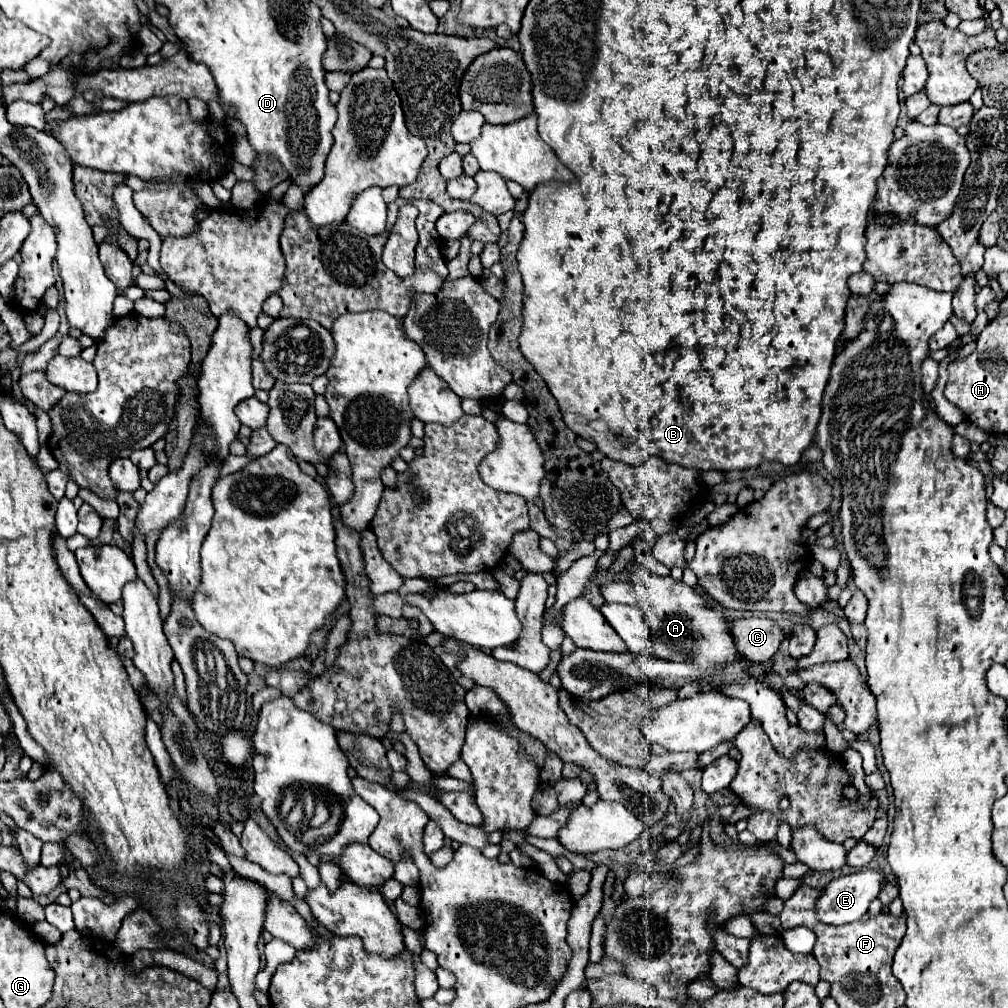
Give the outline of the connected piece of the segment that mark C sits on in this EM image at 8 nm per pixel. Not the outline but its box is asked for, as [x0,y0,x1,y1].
[730,617,786,661]

